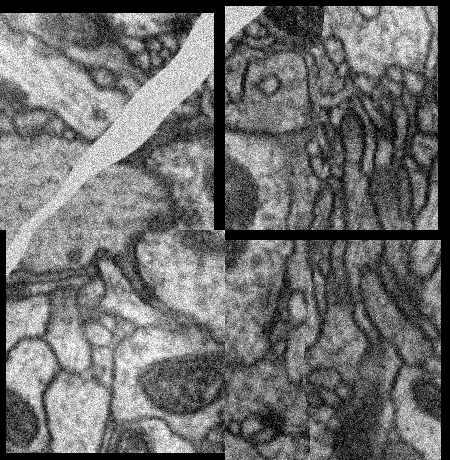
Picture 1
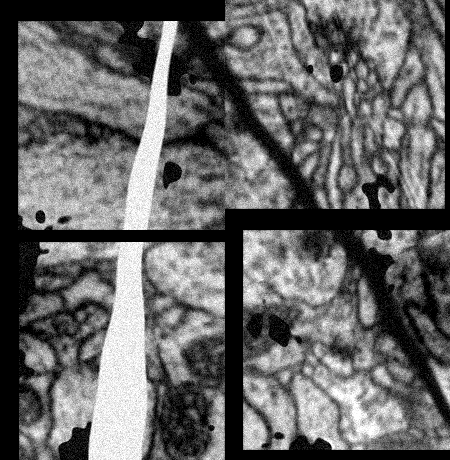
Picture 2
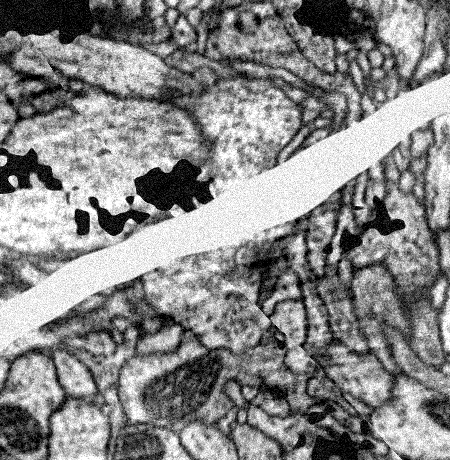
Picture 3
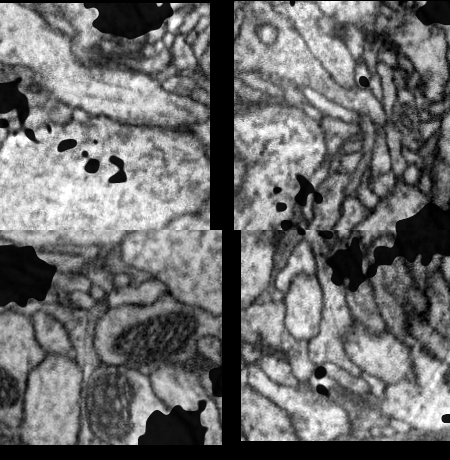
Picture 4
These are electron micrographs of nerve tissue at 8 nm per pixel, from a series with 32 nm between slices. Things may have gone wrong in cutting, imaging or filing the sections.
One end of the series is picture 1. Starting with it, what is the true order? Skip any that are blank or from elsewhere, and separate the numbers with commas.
1, 2, 3, 4

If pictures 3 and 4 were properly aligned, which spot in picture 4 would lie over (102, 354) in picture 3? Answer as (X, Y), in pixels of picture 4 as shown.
(79, 308)

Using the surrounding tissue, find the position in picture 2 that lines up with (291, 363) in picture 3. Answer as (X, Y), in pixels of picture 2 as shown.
(362, 318)

